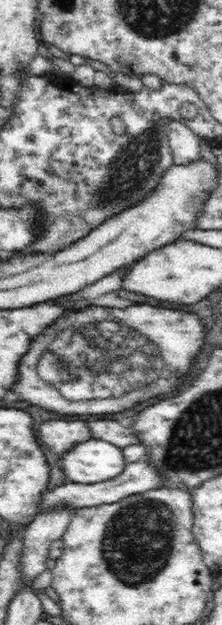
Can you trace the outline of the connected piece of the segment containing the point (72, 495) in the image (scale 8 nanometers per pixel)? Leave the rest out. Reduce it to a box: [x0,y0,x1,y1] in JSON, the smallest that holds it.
[40,456,162,512]

